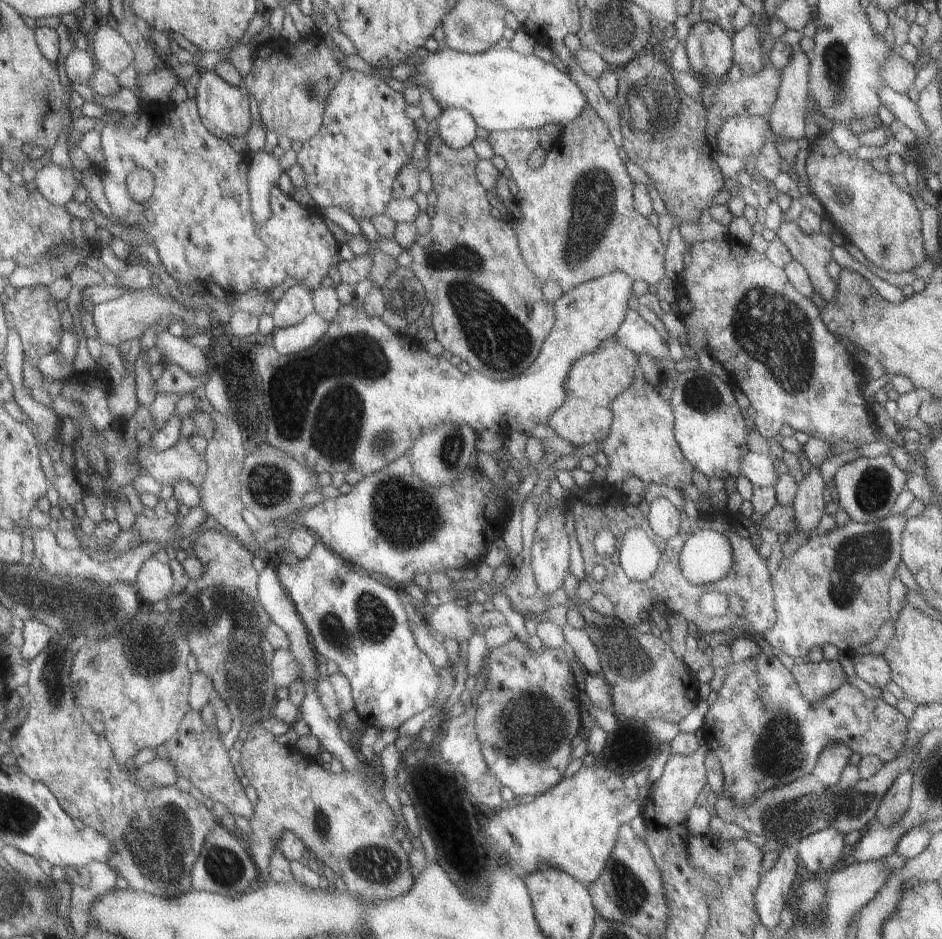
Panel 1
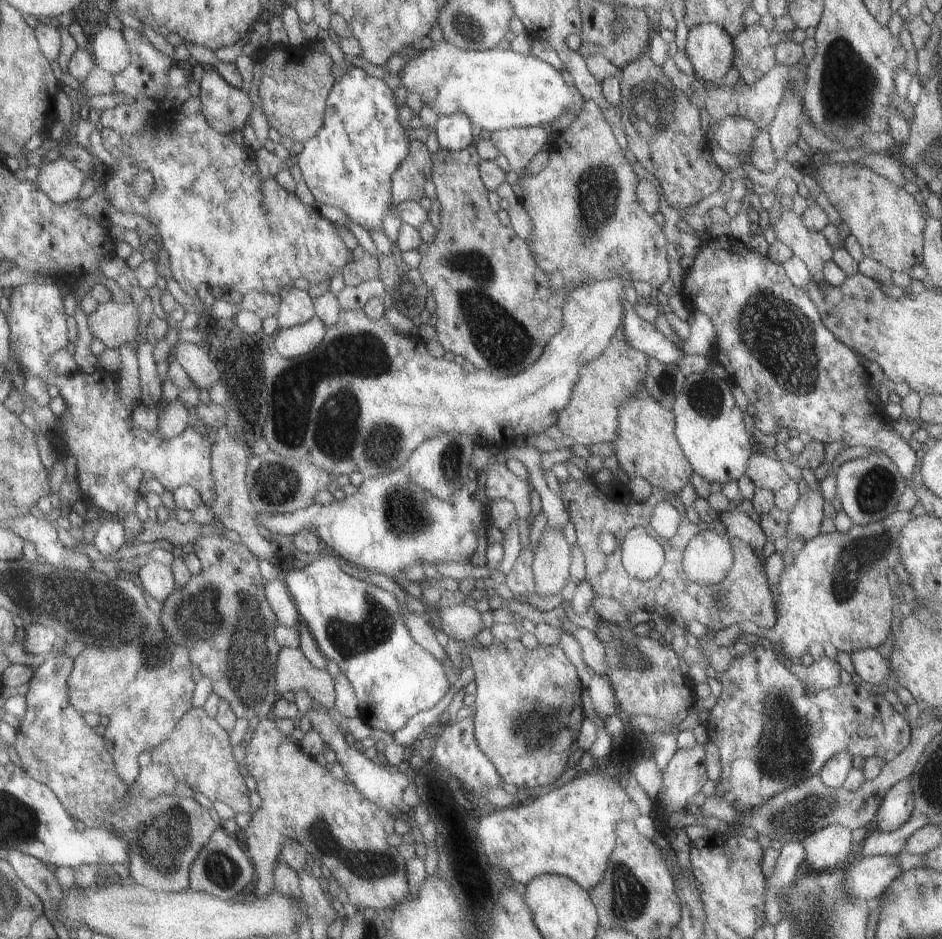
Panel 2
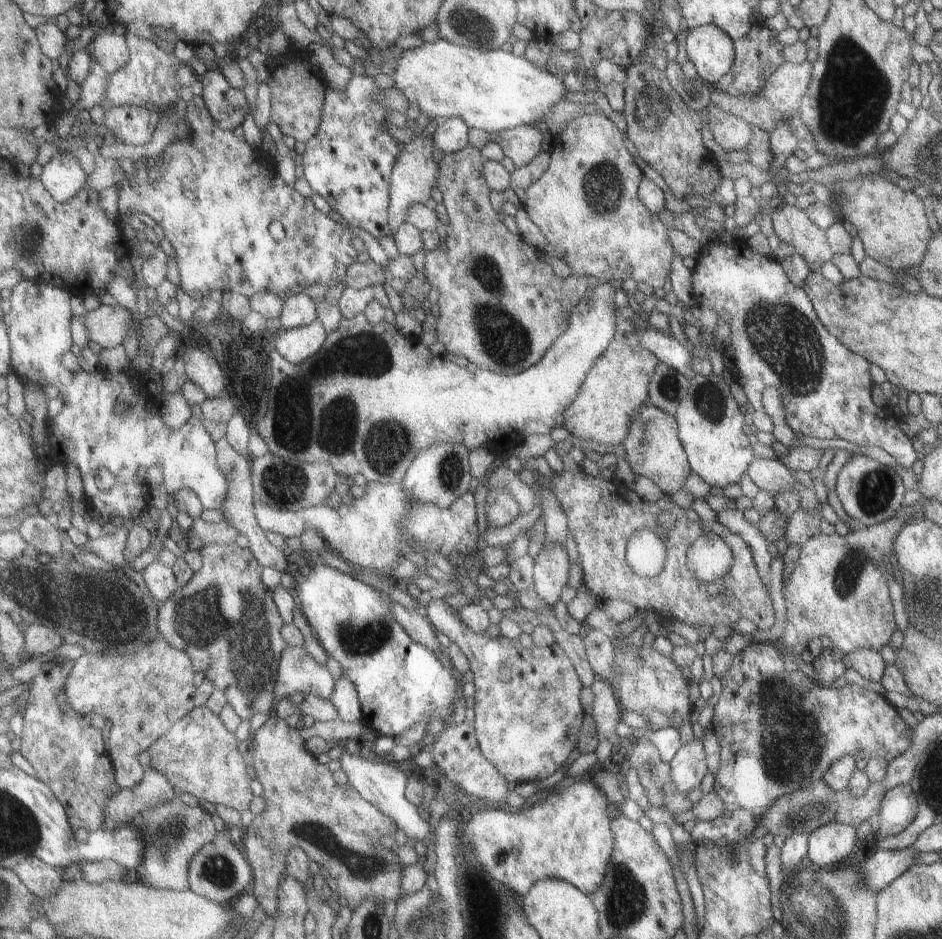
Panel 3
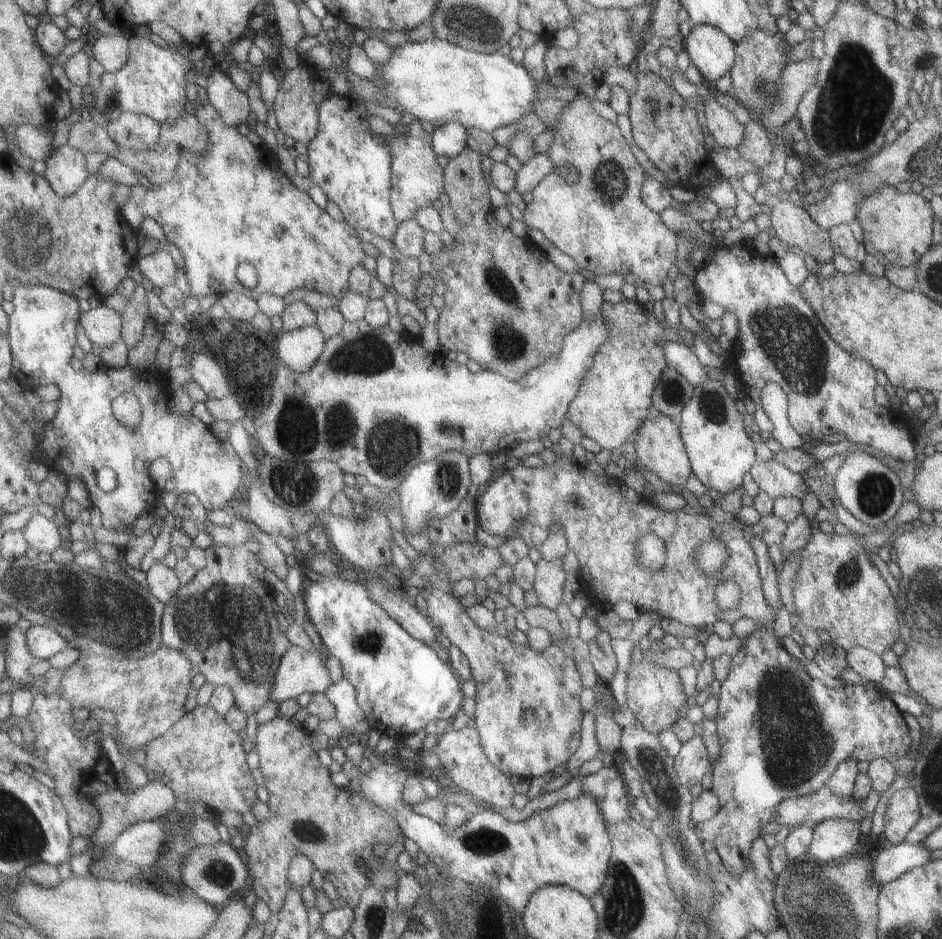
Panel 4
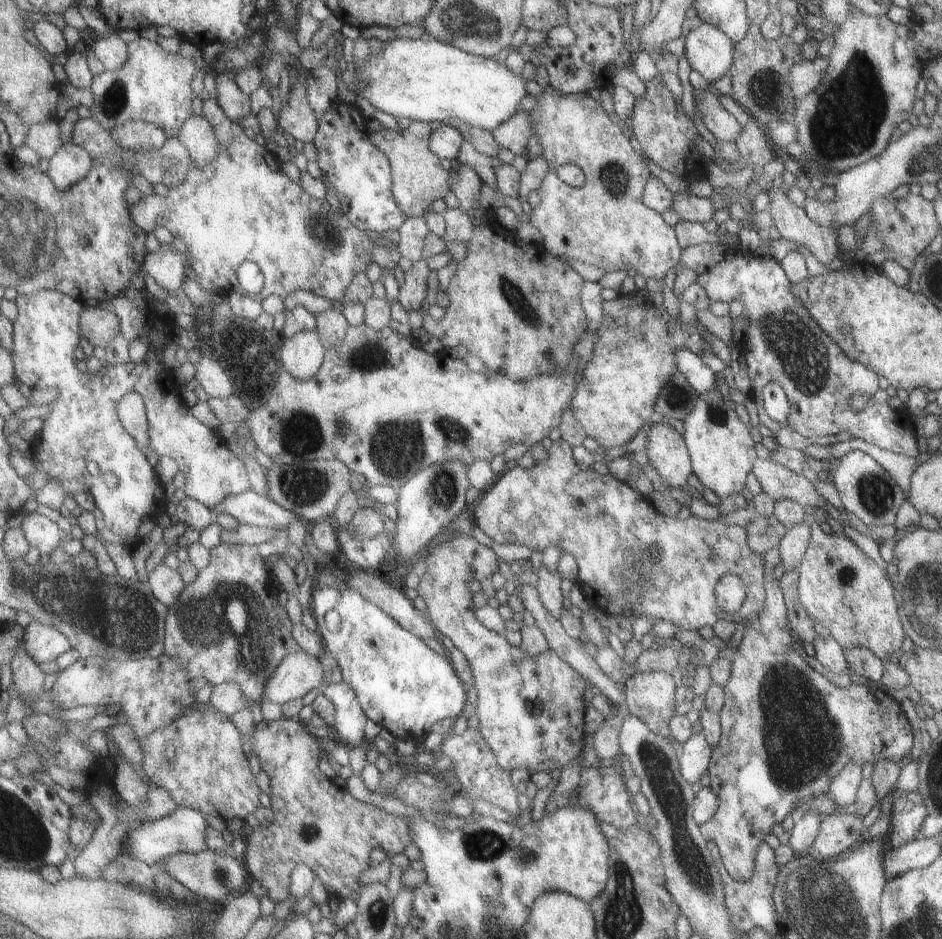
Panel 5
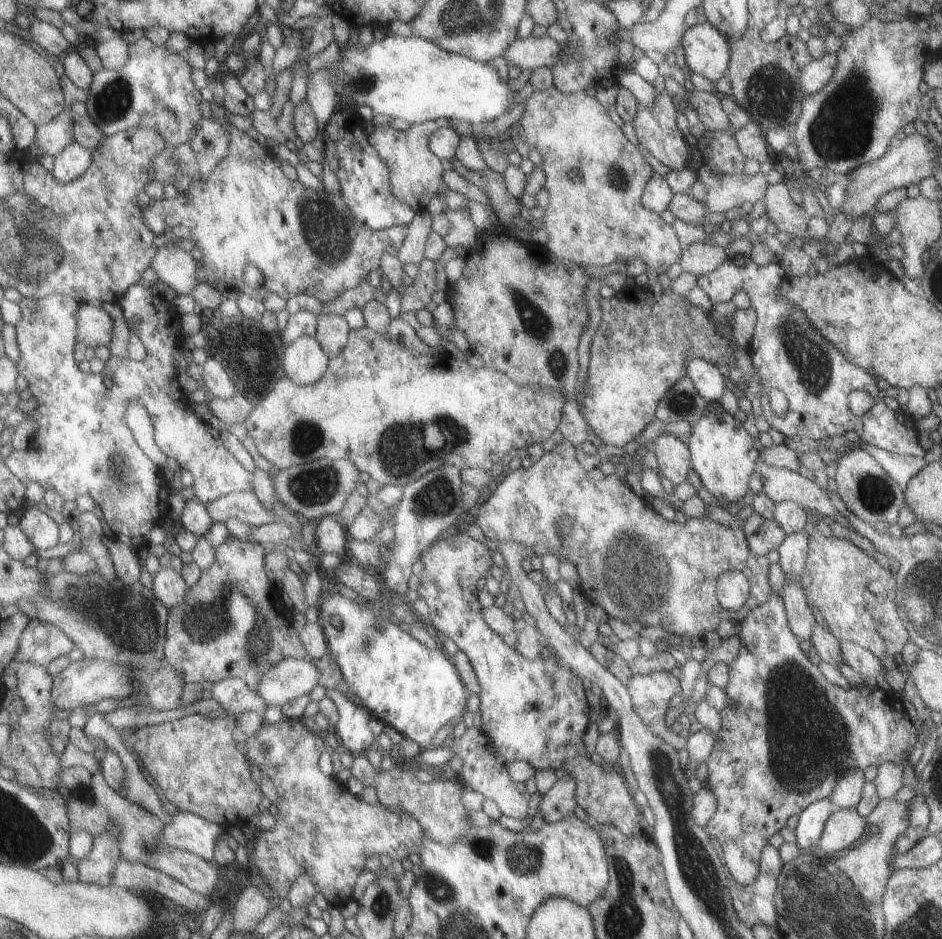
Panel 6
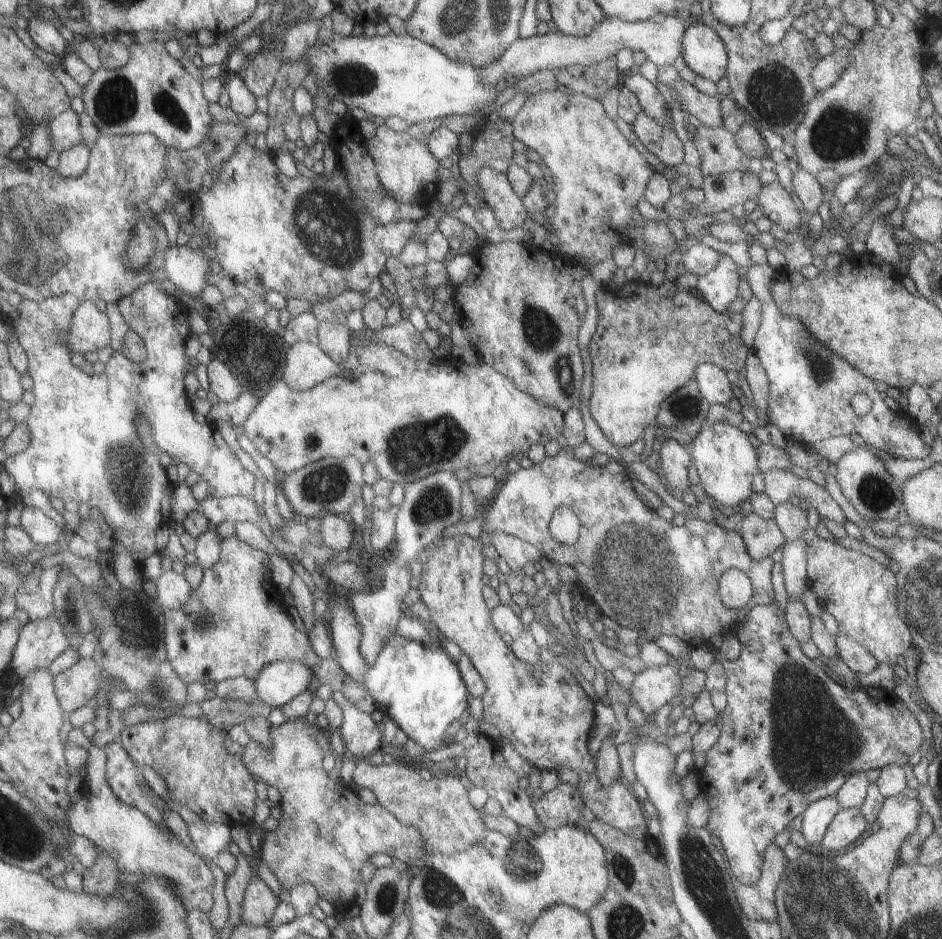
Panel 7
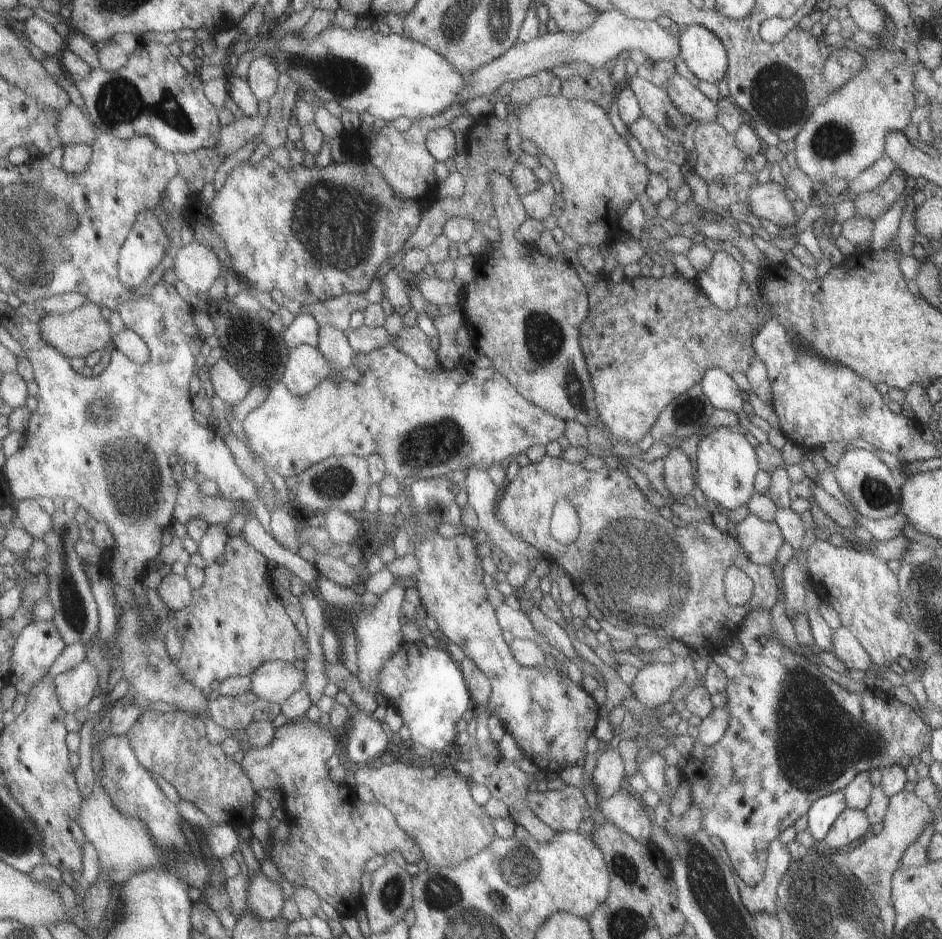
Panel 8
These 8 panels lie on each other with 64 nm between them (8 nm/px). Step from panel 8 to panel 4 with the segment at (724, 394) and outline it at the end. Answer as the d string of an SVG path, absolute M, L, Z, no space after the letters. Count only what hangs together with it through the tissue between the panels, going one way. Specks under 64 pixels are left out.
M661 343L669 366L677 370L693 386L702 384L708 379L704 365L698 361L692 347L678 343Z

